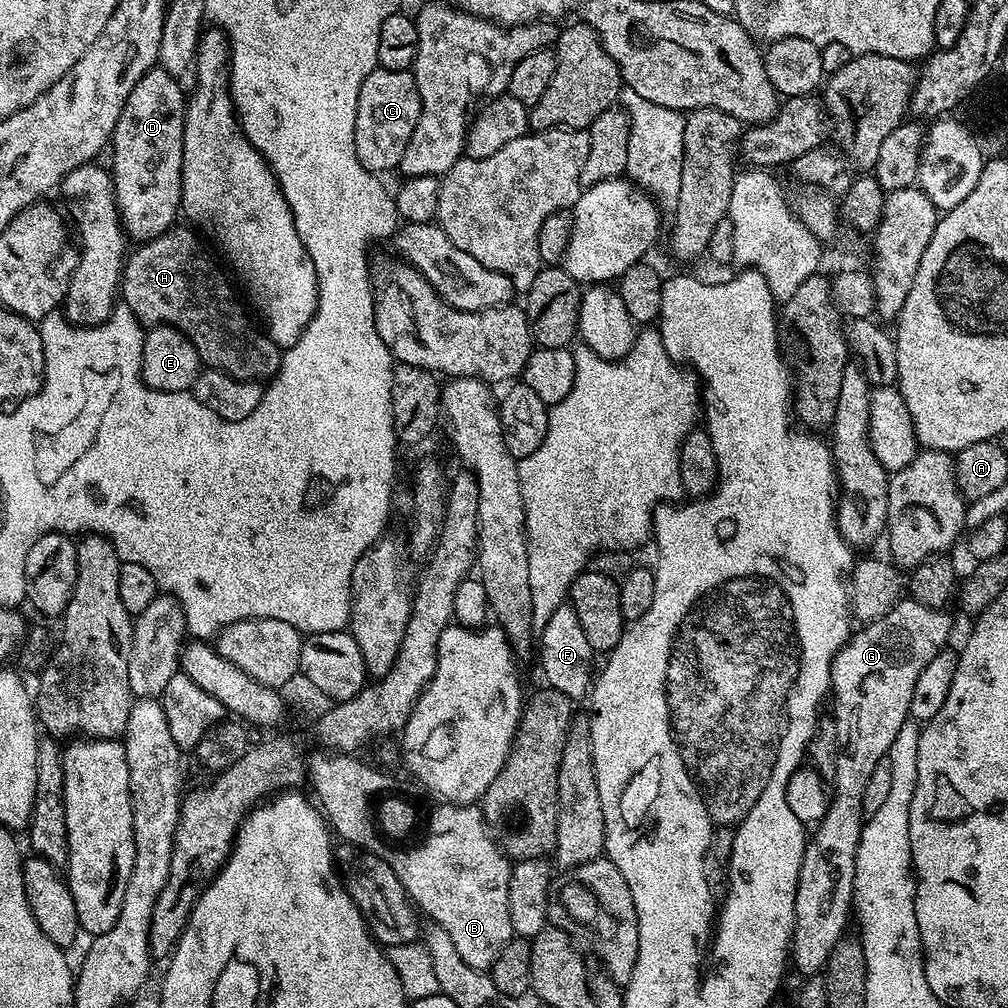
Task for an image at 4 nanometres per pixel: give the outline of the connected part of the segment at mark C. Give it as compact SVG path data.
M376 67L366 82L362 82L362 90L358 94L358 110L354 118L354 146L358 162L377 174L385 174L391 168L399 169L402 154L406 154L419 117L420 95L415 75L411 71Z

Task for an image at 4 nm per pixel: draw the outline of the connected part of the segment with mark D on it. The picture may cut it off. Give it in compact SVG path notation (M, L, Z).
M154 67L130 90L122 114L112 131L110 175L116 191L116 208L120 211L120 227L127 239L147 242L158 238L177 223L176 215L182 212L182 146L184 145L184 110L186 92L180 89L181 81L162 67Z

